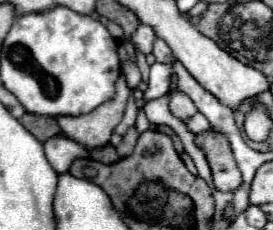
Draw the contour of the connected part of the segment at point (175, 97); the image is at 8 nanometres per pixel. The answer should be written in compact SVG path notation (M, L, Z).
M169 91L169 95L171 95L171 101L169 101L171 113L183 123L187 123L197 113L195 103L185 93L179 93L179 91Z

